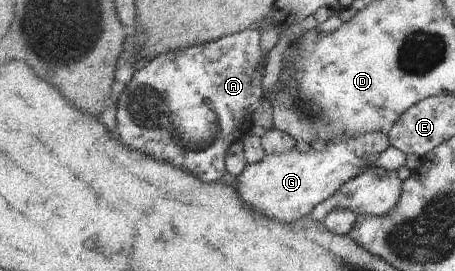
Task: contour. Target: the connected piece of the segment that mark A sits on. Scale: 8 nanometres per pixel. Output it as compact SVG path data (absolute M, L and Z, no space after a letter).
M254 27L247 28L223 39L196 45L184 50L175 50L150 60L150 63L138 70L131 83L125 88L117 101L117 132L123 144L147 152L161 161L170 161L178 168L189 170L200 180L207 183L220 182L228 173L226 157L236 141L242 141L251 129L251 118L255 110L262 106L263 100L275 102L277 94L287 86L296 86L295 64L301 58L301 31L295 31L293 39L285 50L283 72L277 86L267 90L263 80L268 70L269 54L261 50L260 32Z

